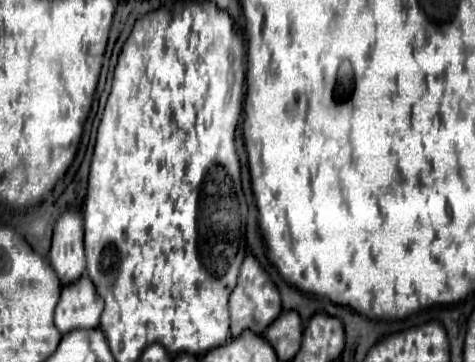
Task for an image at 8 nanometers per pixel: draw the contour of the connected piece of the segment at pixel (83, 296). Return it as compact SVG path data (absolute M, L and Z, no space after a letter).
M84 275L76 285L62 289L60 303L54 313L54 325L62 335L76 329L96 329L104 301L96 295L92 281Z

